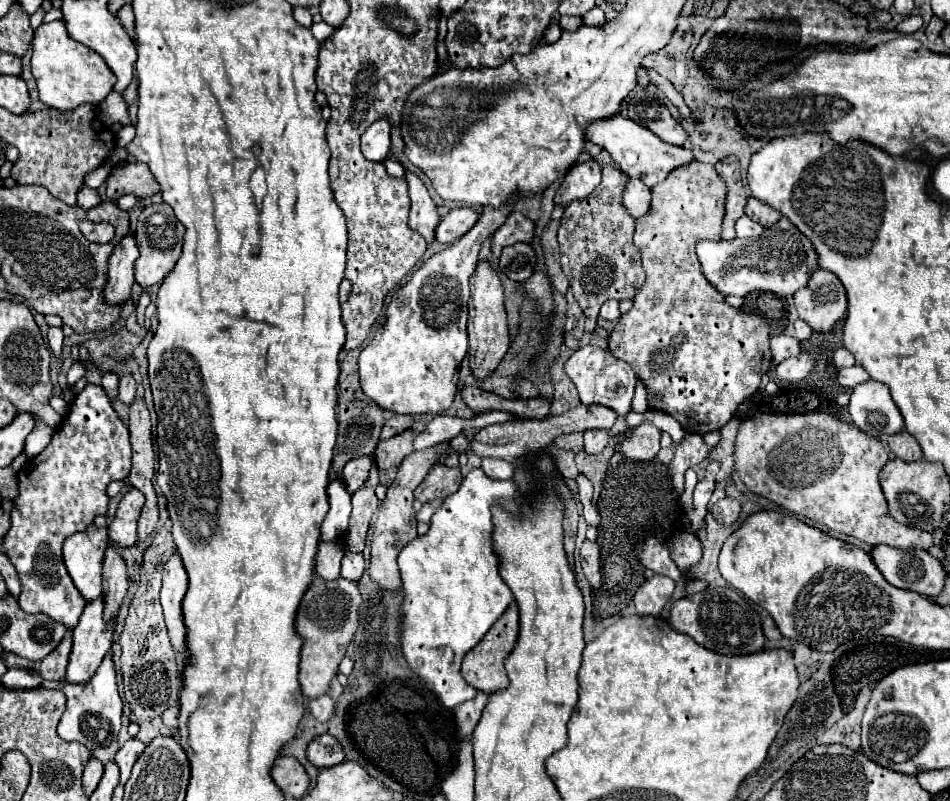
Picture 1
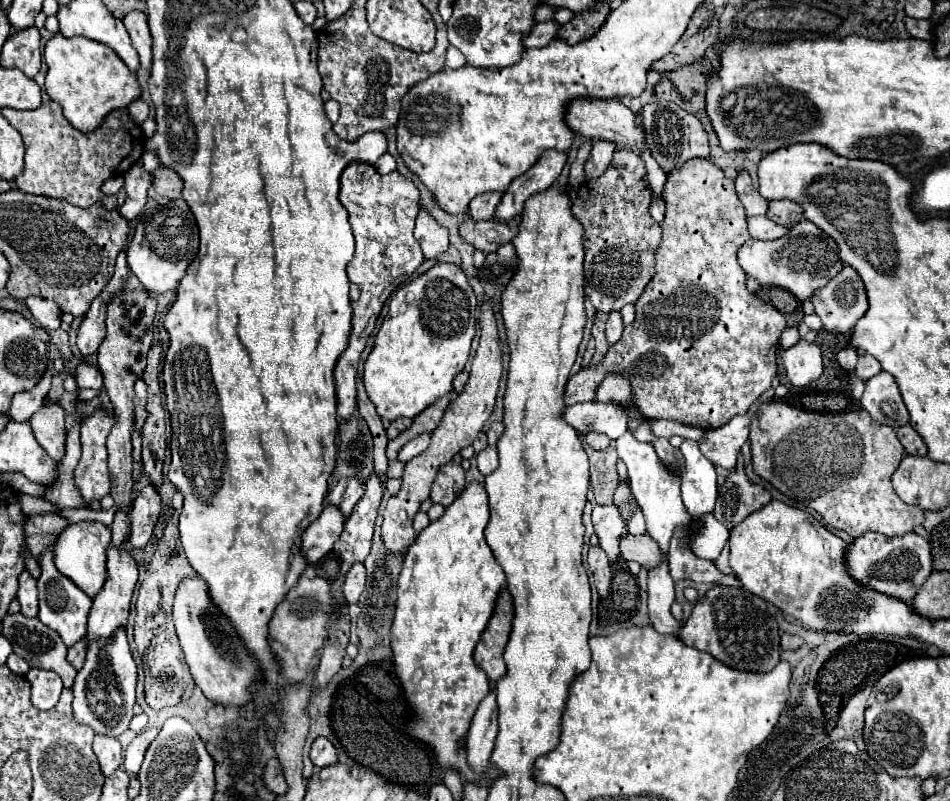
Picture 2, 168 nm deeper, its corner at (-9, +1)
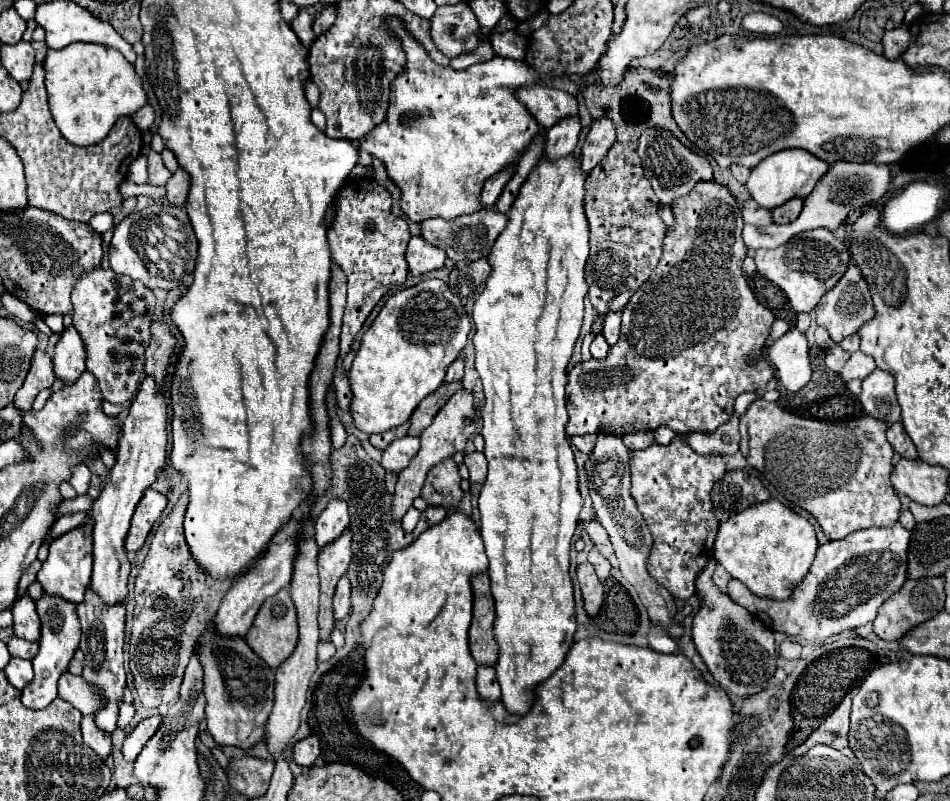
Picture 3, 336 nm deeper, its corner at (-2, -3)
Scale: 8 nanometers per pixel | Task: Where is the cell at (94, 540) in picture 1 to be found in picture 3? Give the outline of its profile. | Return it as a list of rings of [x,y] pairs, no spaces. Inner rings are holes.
[[[92,521],[82,523],[80,527],[64,533],[62,537],[50,543],[50,555],[38,571],[38,583],[44,587],[44,593],[60,597],[70,603],[80,603],[84,591],[90,585],[92,575]]]

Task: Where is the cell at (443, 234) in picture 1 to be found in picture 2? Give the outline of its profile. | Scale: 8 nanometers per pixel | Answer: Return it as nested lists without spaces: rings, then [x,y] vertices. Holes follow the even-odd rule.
[[[489,193],[489,195],[477,195],[473,203],[469,205],[469,215],[473,221],[489,221],[493,217],[493,211],[497,203],[501,201],[501,195]]]

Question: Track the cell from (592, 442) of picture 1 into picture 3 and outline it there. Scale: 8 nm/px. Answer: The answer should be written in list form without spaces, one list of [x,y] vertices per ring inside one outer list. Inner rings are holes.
[[[574,435],[574,437],[572,437],[572,443],[574,443],[574,447],[576,447],[580,453],[588,455],[588,453],[594,449],[594,439],[596,439],[596,435]]]

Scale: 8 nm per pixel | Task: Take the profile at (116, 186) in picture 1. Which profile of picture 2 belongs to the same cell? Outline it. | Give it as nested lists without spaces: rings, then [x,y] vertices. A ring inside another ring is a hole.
[[[159,167],[151,173],[151,185],[161,197],[169,199],[181,197],[181,187],[183,187],[181,177],[175,171],[169,171],[167,167]]]

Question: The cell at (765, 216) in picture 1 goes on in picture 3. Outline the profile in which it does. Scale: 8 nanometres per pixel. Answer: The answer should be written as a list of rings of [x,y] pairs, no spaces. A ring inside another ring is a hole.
[[[794,197],[794,199],[786,201],[784,205],[780,205],[780,207],[772,209],[774,223],[790,223],[790,221],[794,221],[794,219],[800,215],[800,211],[802,211],[802,205],[804,205],[804,199],[800,199],[800,197]]]

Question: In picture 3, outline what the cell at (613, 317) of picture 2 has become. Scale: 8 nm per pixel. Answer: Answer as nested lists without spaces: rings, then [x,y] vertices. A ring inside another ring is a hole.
[[[596,335],[594,337],[594,341],[592,341],[592,345],[590,345],[590,353],[592,353],[592,357],[594,359],[604,359],[606,355],[608,355],[608,343],[606,343],[606,339],[602,337],[602,335]]]

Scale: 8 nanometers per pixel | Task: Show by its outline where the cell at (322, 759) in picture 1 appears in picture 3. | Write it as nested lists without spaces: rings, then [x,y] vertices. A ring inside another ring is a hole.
[[[308,735],[308,737],[300,739],[292,747],[292,757],[302,767],[310,767],[318,755],[320,755],[320,743],[318,743],[318,739],[314,735]]]

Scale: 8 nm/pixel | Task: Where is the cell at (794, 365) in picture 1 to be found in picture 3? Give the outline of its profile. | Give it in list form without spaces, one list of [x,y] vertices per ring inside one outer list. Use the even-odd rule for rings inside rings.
[[[796,327],[788,329],[778,341],[768,347],[768,361],[776,367],[780,381],[788,391],[802,389],[812,377],[808,341],[806,335]]]

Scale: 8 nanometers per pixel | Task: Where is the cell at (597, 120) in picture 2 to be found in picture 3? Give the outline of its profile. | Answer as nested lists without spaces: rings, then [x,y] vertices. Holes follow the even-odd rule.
[[[526,85],[514,89],[516,99],[528,109],[528,113],[546,129],[550,129],[562,115],[578,115],[576,97],[554,87]]]

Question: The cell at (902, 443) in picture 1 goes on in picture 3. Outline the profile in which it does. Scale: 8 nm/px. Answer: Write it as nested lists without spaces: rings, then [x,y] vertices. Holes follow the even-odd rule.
[[[896,421],[894,425],[888,427],[888,441],[890,441],[892,449],[894,449],[900,457],[906,457],[906,459],[918,459],[916,447],[914,447],[912,439],[908,437],[908,433],[904,431],[902,421]]]

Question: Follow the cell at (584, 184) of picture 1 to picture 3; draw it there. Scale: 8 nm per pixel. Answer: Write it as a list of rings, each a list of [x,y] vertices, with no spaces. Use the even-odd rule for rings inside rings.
[[[610,117],[594,119],[594,123],[586,135],[586,141],[582,145],[582,169],[586,173],[590,173],[594,169],[594,165],[614,145],[614,141],[616,141],[616,131],[614,131],[614,123],[610,121]]]

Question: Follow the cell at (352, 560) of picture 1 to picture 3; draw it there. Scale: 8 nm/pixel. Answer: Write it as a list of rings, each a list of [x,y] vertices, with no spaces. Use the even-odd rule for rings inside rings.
[[[346,575],[336,585],[332,607],[334,607],[334,619],[336,621],[344,619],[348,615],[348,611],[350,611],[350,581],[348,581]]]

